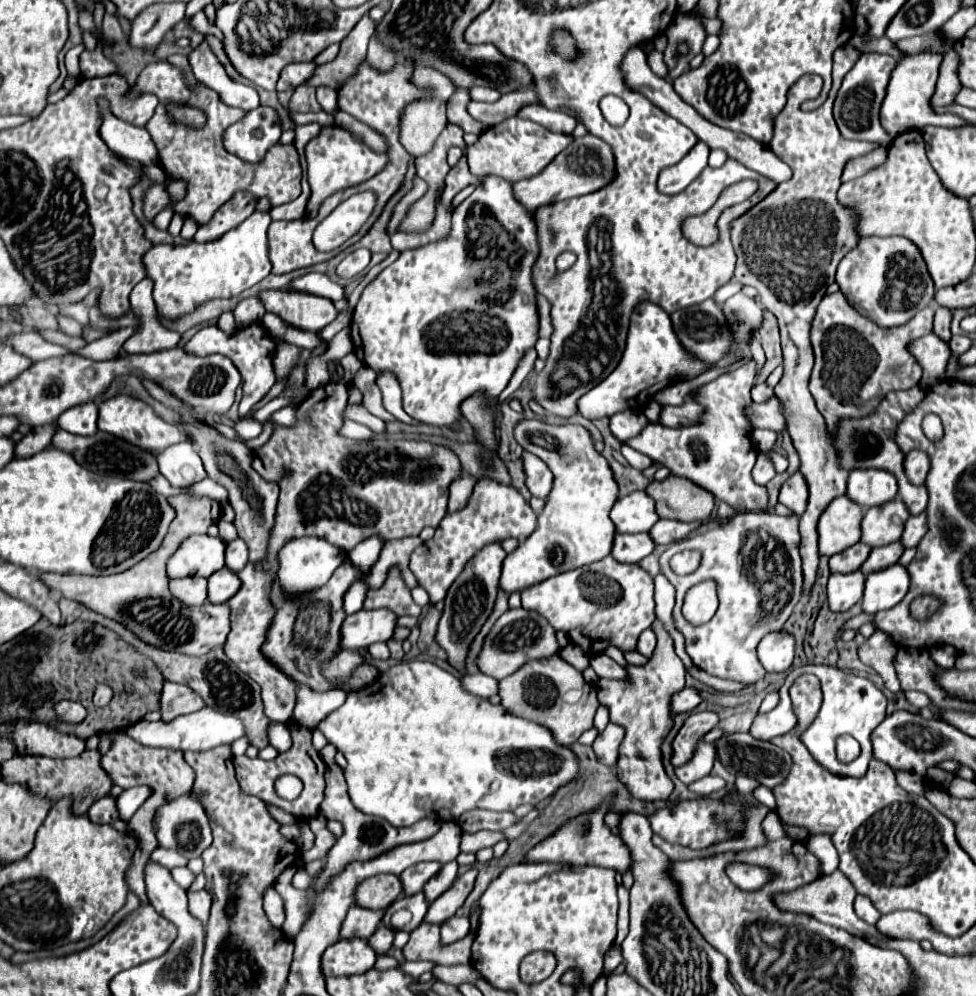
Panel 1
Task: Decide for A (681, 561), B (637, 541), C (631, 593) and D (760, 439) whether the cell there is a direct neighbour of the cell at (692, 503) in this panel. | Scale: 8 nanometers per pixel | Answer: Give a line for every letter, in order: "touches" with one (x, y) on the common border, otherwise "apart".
A: apart
B: apart
C: apart
D: apart

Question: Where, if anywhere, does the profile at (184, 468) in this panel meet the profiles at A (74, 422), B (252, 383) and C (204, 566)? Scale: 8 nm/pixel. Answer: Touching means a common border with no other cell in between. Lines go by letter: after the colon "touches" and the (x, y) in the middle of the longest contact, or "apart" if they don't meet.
A: apart
B: apart
C: apart

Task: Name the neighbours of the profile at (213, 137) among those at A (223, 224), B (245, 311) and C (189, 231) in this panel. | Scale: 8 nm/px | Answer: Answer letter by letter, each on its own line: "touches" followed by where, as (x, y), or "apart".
A: touches (227, 201)
B: apart
C: touches (193, 218)

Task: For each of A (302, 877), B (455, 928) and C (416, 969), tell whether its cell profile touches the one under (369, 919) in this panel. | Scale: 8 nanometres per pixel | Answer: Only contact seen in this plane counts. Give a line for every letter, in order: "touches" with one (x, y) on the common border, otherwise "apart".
A: apart
B: apart
C: apart

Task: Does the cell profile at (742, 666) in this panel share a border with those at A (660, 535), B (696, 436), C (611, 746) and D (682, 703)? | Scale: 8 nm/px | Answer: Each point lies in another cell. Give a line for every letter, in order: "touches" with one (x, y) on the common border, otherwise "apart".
A: touches (682, 538)
B: touches (751, 511)
C: apart
D: apart

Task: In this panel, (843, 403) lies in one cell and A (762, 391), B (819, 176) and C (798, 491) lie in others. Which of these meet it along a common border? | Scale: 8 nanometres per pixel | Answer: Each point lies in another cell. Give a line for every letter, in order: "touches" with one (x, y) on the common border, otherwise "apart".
A: apart
B: touches (812, 368)
C: apart

